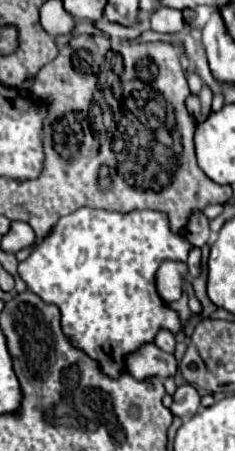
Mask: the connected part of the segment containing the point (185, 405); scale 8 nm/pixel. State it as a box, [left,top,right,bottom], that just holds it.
[171,384,201,418]

